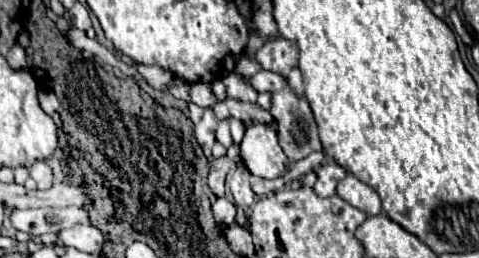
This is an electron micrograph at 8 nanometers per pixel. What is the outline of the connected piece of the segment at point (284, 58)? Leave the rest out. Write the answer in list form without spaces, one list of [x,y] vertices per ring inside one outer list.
[[[269,40],[255,56],[255,60],[261,62],[265,70],[281,74],[283,78],[287,78],[289,70],[297,66],[297,58],[299,52],[291,40]]]

